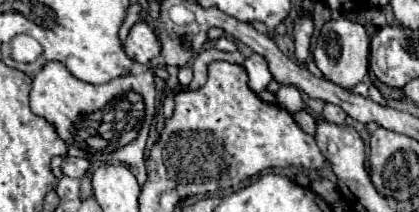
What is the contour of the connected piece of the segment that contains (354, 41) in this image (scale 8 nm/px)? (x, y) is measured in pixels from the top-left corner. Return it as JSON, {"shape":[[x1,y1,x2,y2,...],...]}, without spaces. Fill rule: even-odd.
{"shape":[[344,17,324,23,318,37,318,45,314,49,314,61,328,81,350,91,354,85,368,79,368,55,370,55,370,39,360,23,348,21]]}

